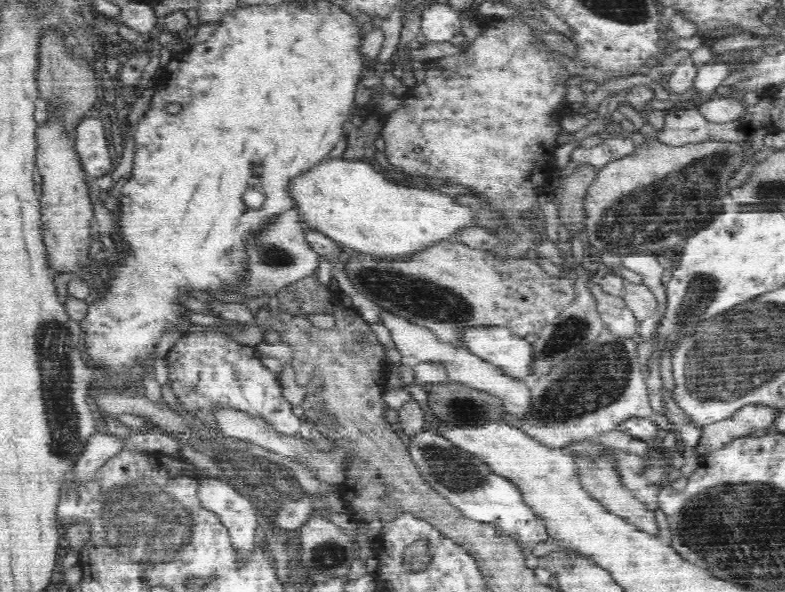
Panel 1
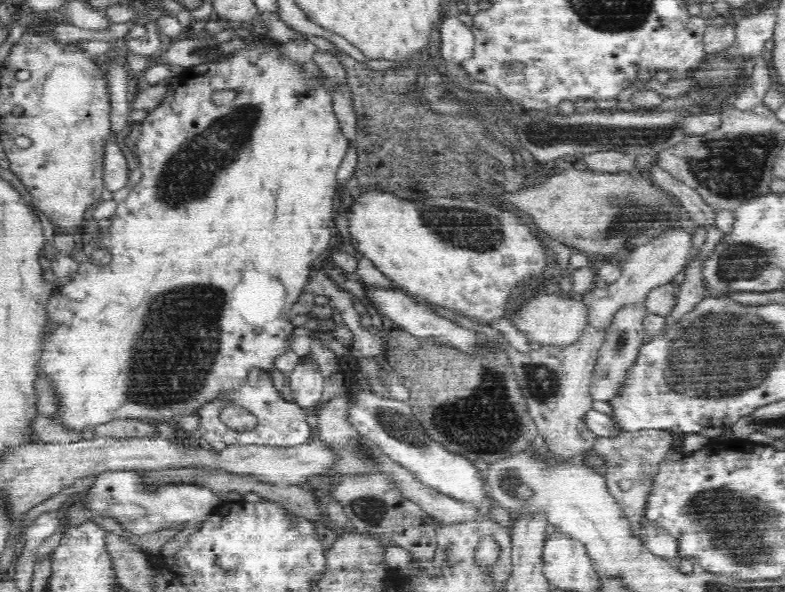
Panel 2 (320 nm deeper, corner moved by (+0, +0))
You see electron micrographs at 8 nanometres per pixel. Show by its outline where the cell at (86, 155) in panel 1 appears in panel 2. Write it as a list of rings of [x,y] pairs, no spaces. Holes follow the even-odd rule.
[[[114,139],[105,145],[103,173],[104,186],[110,192],[116,192],[128,184],[128,162]]]

